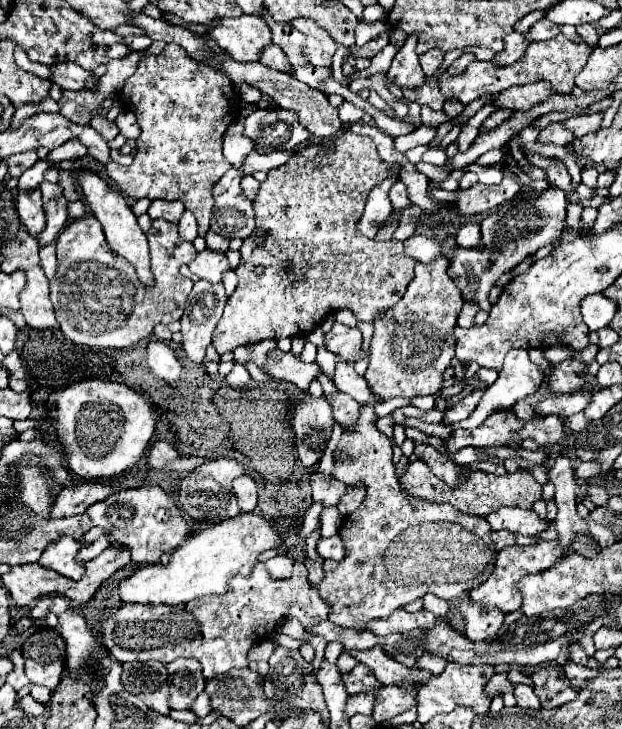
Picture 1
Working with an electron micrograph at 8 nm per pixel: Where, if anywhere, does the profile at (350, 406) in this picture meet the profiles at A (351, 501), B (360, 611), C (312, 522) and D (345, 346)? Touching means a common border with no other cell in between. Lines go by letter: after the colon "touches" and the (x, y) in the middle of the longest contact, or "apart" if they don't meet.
A: apart
B: touches (355, 421)
C: apart
D: apart

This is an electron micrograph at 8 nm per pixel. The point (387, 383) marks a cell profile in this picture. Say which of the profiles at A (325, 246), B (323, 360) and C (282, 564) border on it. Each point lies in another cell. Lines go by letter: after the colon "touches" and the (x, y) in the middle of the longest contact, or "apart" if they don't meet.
A: touches (401, 297)
B: apart
C: apart

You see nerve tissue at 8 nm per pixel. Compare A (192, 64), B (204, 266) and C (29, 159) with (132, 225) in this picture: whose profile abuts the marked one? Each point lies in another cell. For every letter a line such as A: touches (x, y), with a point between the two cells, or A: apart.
A: touches (121, 191)
B: apart
C: apart

